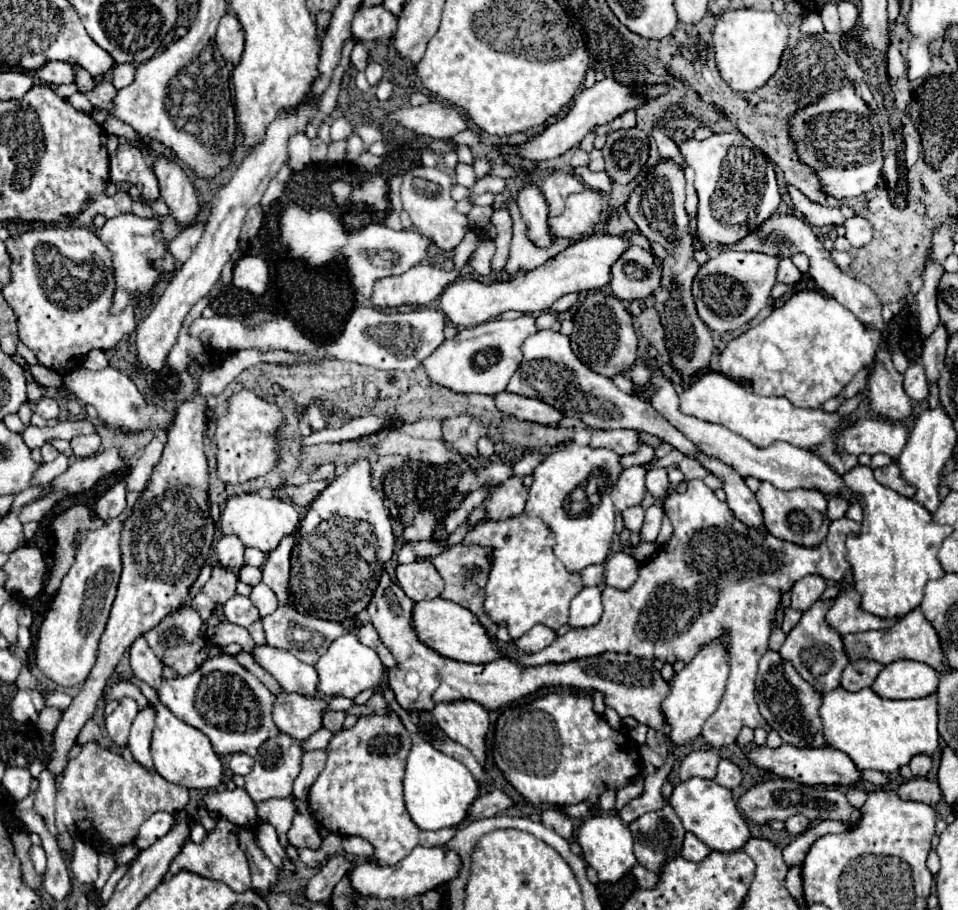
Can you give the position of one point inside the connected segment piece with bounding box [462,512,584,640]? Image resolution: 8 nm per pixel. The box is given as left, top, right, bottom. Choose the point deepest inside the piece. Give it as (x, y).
(527, 585)

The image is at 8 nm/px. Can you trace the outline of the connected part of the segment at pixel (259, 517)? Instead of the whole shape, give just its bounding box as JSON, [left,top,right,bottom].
[220,494,300,552]

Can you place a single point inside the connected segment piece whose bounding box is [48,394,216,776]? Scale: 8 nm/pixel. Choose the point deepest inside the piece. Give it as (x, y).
(167, 539)

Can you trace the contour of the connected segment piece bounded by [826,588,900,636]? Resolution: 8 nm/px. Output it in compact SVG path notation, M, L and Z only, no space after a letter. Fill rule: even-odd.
M854 588L842 590L836 598L832 608L826 614L828 624L838 630L842 636L866 632L866 630L884 630L894 626L900 618L880 618L860 608L860 594Z

